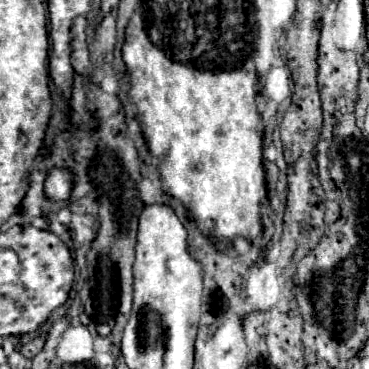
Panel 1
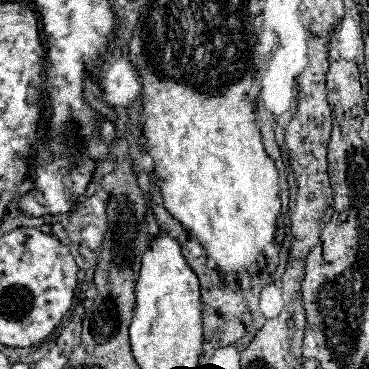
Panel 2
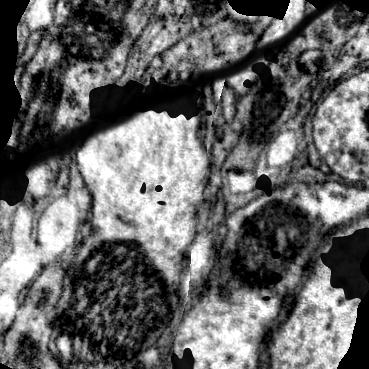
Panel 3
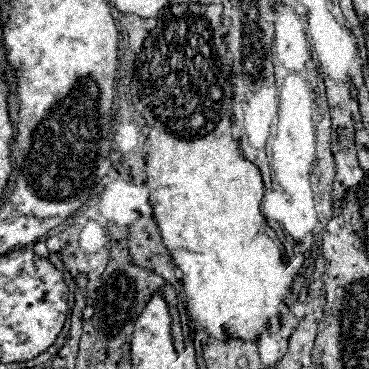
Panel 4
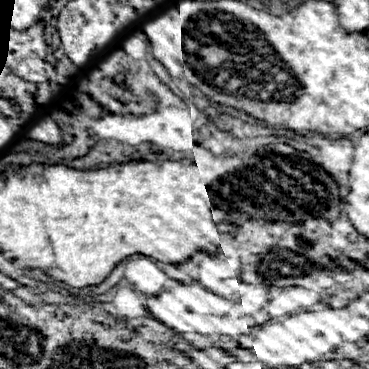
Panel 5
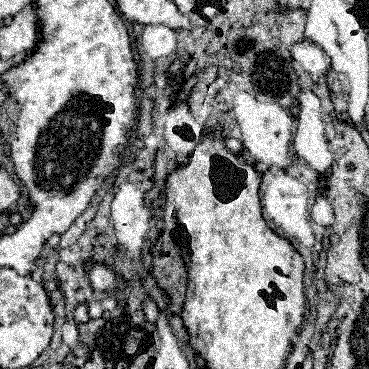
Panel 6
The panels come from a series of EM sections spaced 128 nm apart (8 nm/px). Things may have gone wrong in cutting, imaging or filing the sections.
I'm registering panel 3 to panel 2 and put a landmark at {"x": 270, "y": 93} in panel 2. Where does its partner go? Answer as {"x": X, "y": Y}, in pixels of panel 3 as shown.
{"x": 59, "y": 232}

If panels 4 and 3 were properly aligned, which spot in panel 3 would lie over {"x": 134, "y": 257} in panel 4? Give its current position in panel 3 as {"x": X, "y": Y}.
{"x": 246, "y": 119}

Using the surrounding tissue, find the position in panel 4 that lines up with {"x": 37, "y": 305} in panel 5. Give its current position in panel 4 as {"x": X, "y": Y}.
{"x": 331, "y": 299}

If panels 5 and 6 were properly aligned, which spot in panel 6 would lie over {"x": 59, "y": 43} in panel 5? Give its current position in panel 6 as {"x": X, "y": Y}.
{"x": 36, "y": 362}

